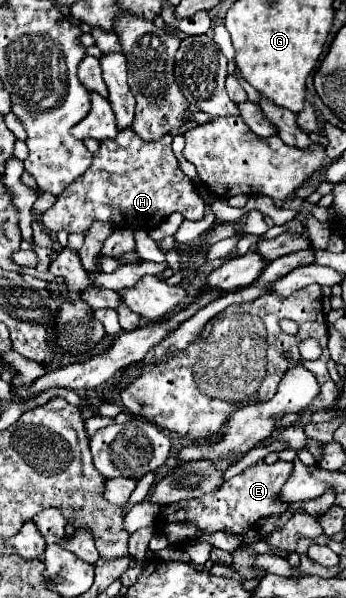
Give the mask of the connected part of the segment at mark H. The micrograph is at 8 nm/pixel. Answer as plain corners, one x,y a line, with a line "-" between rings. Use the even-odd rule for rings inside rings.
131,129
119,131
117,139
107,139
99,145
95,157
91,167
57,197
57,203
49,211
41,215
43,227
49,233
61,229
85,233
93,221
151,231
175,211
189,221
197,221
205,215
205,201
201,201
191,179
177,165
171,151
171,137
145,143

